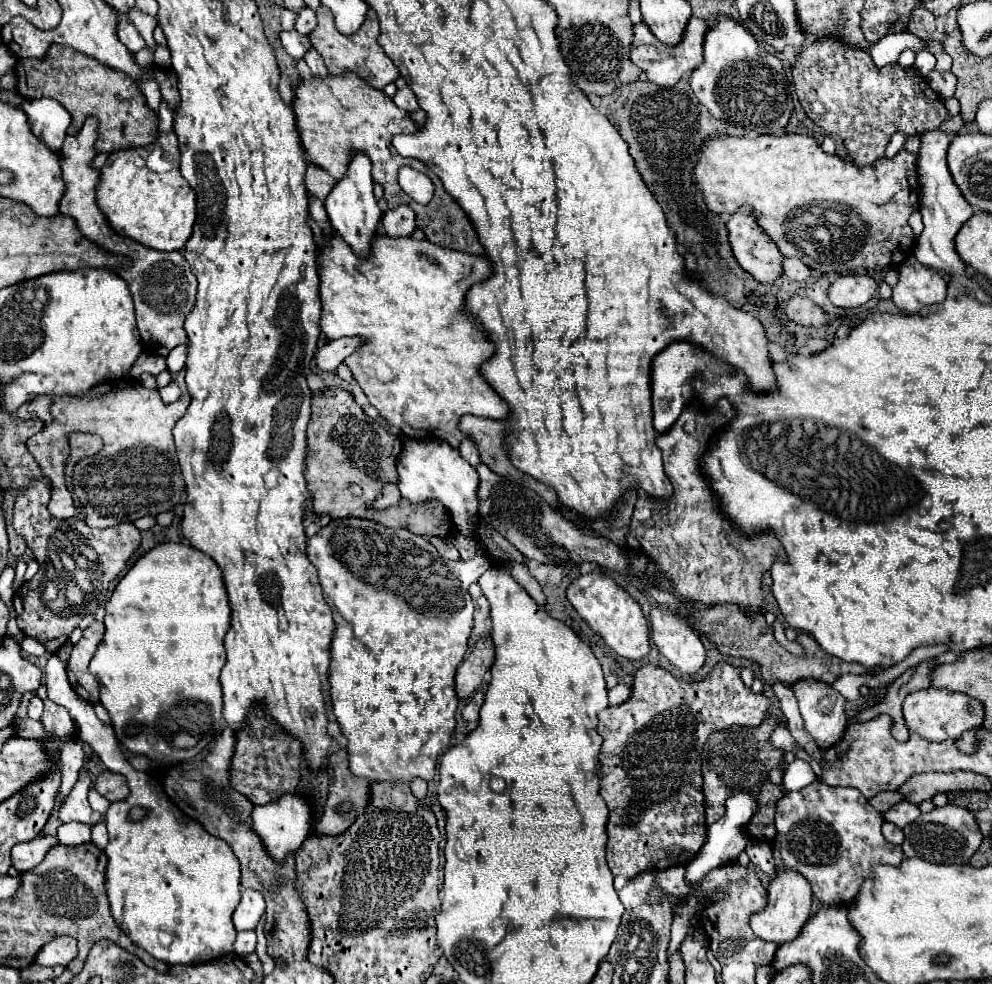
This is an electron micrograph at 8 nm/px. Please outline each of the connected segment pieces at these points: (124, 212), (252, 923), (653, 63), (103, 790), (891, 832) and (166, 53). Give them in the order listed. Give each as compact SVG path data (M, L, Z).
M160 102L158 118L160 118L160 136L158 142L166 154L174 154L176 166L170 172L156 174L146 166L146 158L150 154L150 148L130 148L112 152L108 156L110 162L102 168L102 180L98 184L98 206L104 210L108 222L114 226L118 234L124 234L148 248L172 252L180 250L190 234L192 226L196 222L196 194L190 188L190 184L182 178L180 166L178 166L178 140L172 132L172 116L174 112L168 108L168 102Z
M244 890L242 900L232 916L236 930L256 930L262 914L266 910L264 898L256 890Z
M690 18L686 24L686 32L680 44L676 46L668 46L662 44L650 30L648 26L642 22L634 28L634 42L630 46L630 60L632 64L636 64L646 80L650 80L652 84L658 86L672 86L676 84L684 74L688 76L696 66L700 66L702 60L702 44L704 44L704 30L706 30L706 22L702 18Z
M104 770L104 772L98 776L94 788L96 788L104 798L108 798L110 802L126 800L128 794L130 794L126 776L116 774L116 772L110 772L110 770Z
M884 822L884 824L882 824L882 836L884 836L890 844L894 844L894 846L898 846L898 844L904 842L904 832L902 832L900 828L892 826L890 822Z
M158 46L154 52L154 62L160 68L170 68L170 50L166 46Z

